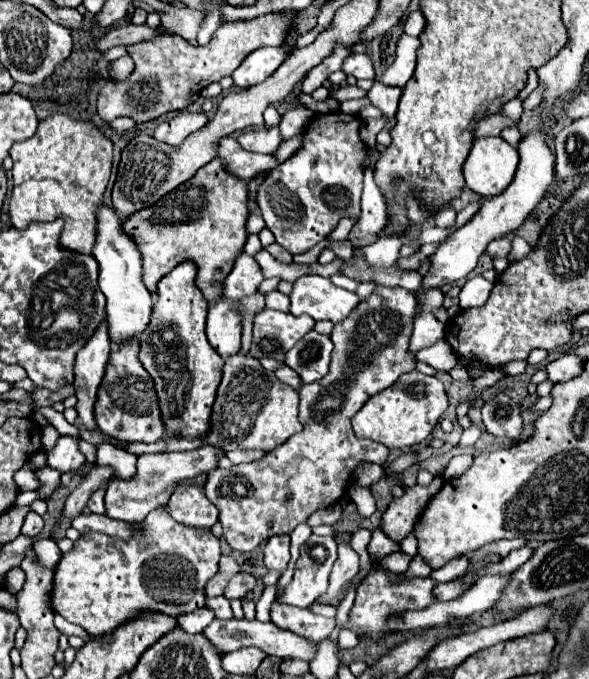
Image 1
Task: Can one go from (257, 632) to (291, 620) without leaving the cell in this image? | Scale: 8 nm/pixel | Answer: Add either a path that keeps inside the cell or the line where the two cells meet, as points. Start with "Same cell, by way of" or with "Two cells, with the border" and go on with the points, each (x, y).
Two cells, with the border (271, 621), (273, 622), (273, 625), (279, 626), (281, 629), (292, 631), (293, 633), (299, 634), (301, 637), (304, 637), (309, 641), (321, 643)

